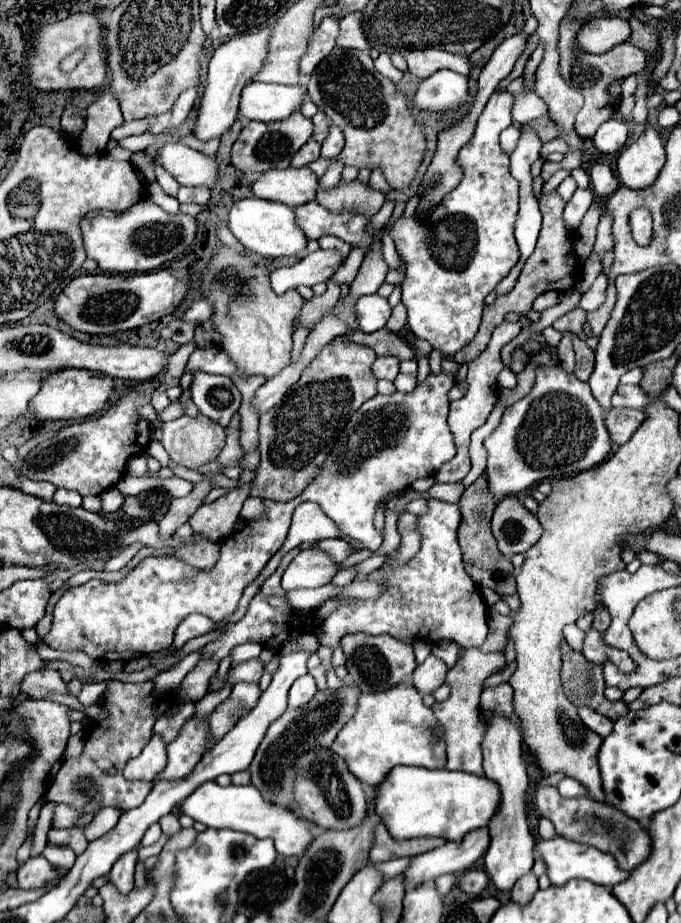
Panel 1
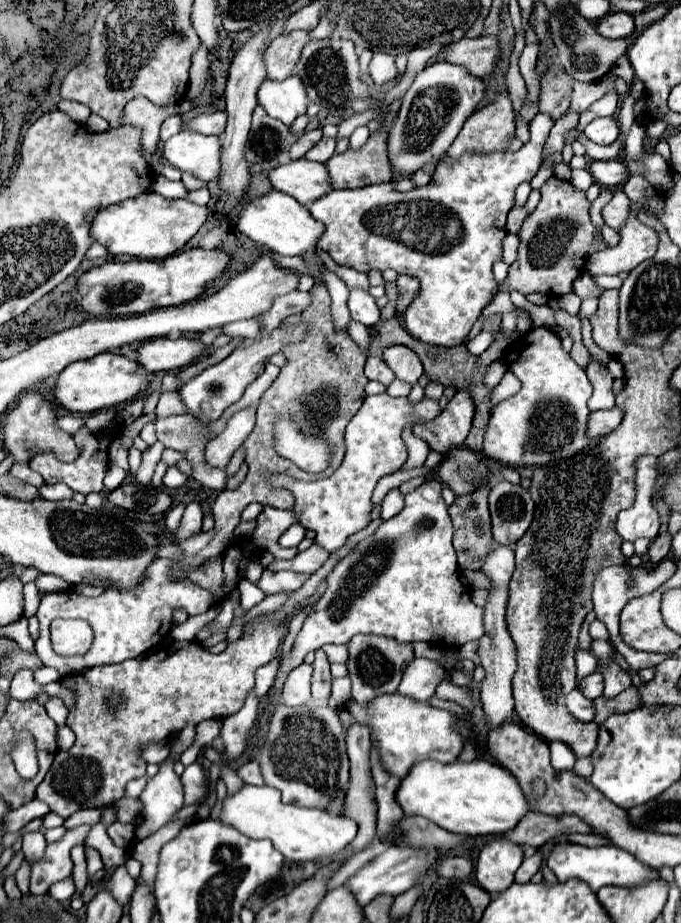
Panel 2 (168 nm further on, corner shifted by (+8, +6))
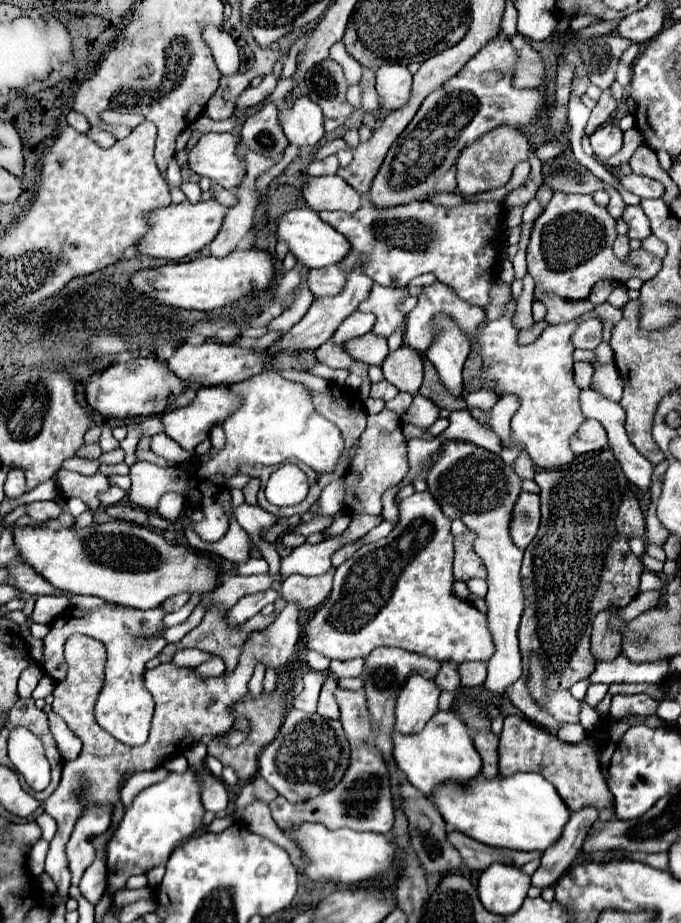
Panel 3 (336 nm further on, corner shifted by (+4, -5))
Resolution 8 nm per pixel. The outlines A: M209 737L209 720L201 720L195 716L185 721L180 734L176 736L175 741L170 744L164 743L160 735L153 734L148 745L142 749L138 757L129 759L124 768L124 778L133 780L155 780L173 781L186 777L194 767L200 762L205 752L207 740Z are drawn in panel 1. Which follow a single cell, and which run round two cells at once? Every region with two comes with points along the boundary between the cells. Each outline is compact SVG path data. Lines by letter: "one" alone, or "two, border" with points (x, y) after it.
A: two, border (167, 744), (166, 764), (154, 777), (155, 779)

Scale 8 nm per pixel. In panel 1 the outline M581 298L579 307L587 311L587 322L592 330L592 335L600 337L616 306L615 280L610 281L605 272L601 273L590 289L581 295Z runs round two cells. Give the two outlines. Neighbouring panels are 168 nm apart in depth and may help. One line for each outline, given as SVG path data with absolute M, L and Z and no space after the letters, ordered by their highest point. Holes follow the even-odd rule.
M605 272L598 275L590 289L581 295L579 307L587 312L597 311L606 301L608 282Z
M609 280L606 301L604 301L603 305L597 311L587 312L587 322L592 330L592 335L595 335L595 337L601 336L604 327L606 327L608 320L610 320L611 313L616 306L616 301L617 289L615 286L615 280Z

